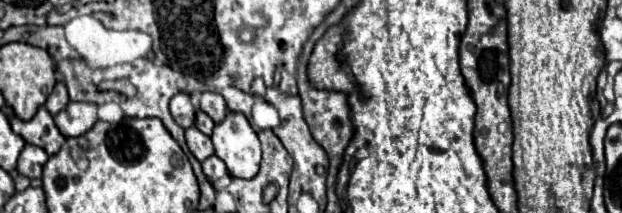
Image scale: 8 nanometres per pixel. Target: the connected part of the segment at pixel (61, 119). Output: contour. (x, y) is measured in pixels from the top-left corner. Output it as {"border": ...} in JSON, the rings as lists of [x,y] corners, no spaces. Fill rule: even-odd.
{"border":[[[68,102],[66,108],[54,116],[54,122],[66,138],[82,136],[96,124],[96,110],[98,106],[92,102]]]}

